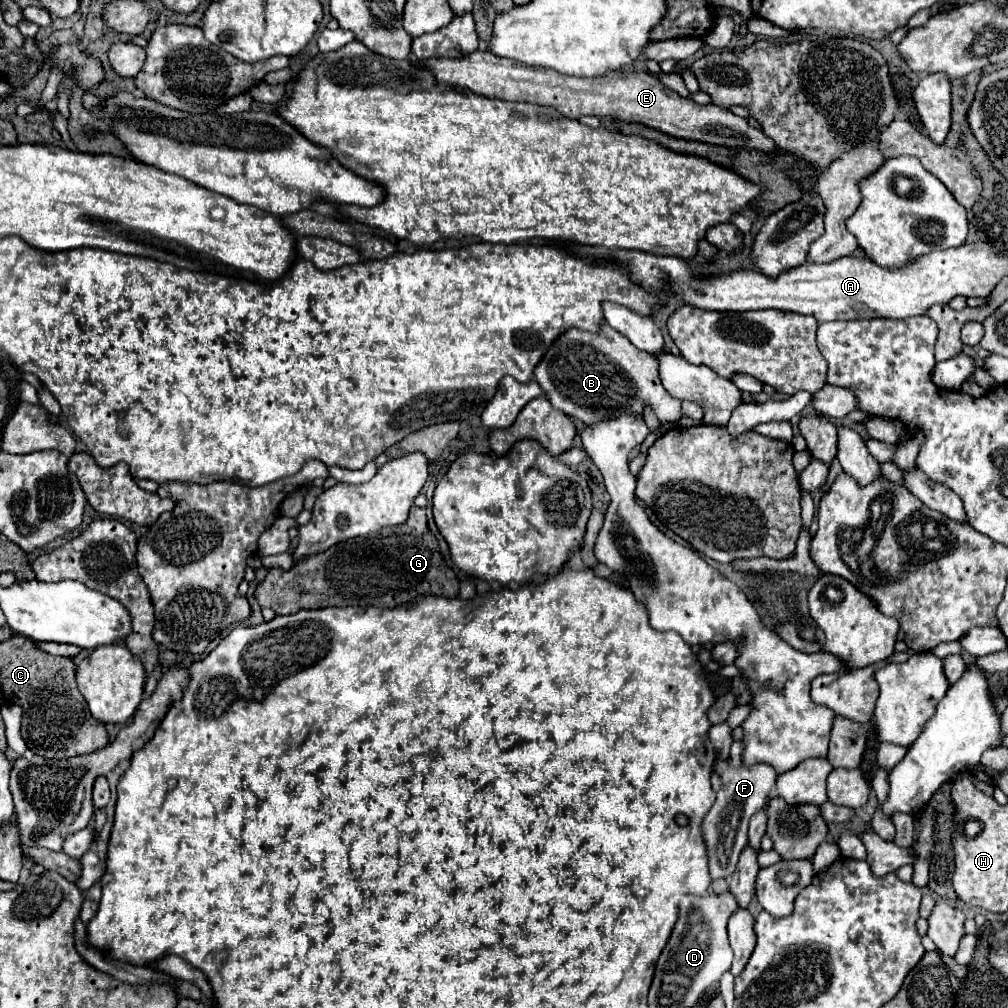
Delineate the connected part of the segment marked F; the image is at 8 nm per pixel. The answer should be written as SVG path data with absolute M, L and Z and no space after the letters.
M718 760L714 764L714 772L722 778L722 788L716 794L716 802L712 804L710 812L702 820L702 836L706 842L708 866L712 878L728 878L736 870L736 860L742 848L748 844L748 822L754 812L758 812L774 786L776 772L772 772L766 764L756 764L756 768L734 768L728 762Z

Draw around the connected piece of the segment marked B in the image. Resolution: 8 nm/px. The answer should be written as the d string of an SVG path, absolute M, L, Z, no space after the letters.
M602 324L596 334L576 328L564 332L536 366L534 376L544 388L550 404L576 418L580 424L590 426L626 414L644 416L646 406L652 408L662 424L680 424L682 402L664 390L656 356L640 352L626 336L608 324Z

